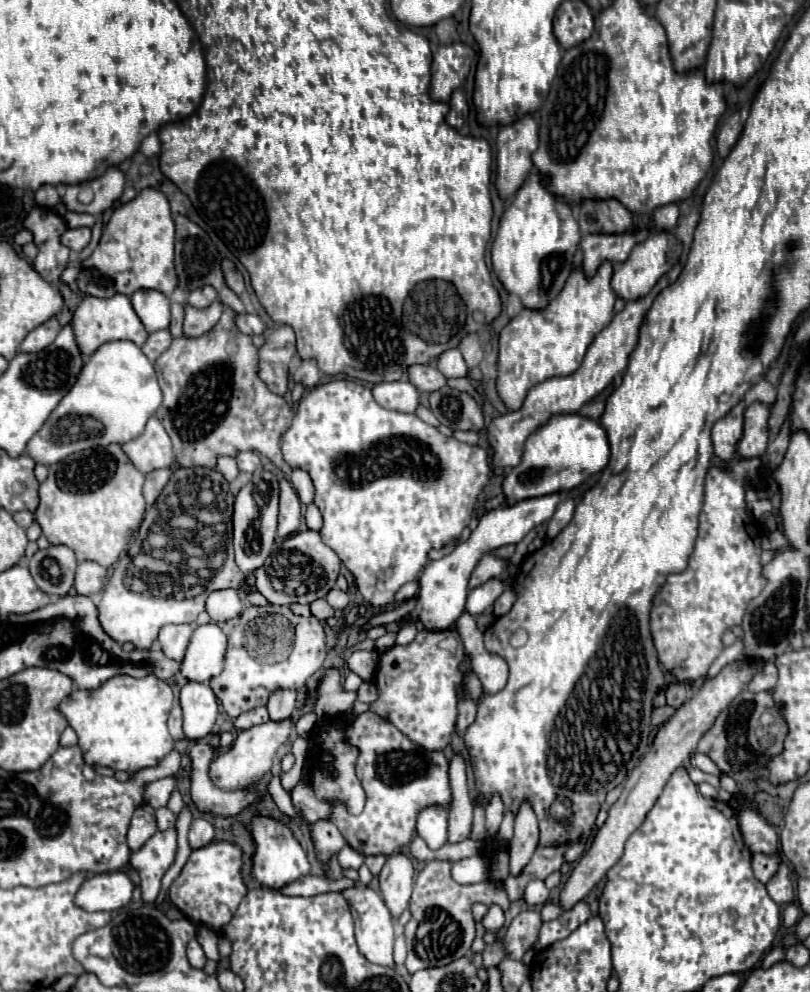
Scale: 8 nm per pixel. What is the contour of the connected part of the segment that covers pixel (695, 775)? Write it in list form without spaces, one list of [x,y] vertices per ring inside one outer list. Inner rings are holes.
[[[687,766],[687,772],[689,772],[689,776],[691,776],[691,780],[693,780],[695,784],[709,782],[709,784],[713,784],[713,786],[719,788],[719,778],[717,778],[717,776],[713,776],[713,774],[705,774],[705,772],[701,772],[701,770],[697,770],[697,768],[691,768],[691,766]]]

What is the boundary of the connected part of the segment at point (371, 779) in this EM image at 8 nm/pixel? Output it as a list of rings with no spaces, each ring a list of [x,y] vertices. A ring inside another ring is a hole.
[[[373,712],[357,716],[345,730],[345,740],[359,750],[355,770],[367,802],[365,810],[357,816],[349,814],[343,802],[333,802],[331,822],[339,828],[347,844],[365,856],[389,856],[391,852],[401,852],[401,846],[407,846],[415,834],[419,808],[427,808],[431,804],[447,808],[451,802],[451,788],[447,780],[449,760],[443,752],[429,752],[411,744],[411,740],[407,740],[407,736],[403,736],[389,720],[375,716]]]

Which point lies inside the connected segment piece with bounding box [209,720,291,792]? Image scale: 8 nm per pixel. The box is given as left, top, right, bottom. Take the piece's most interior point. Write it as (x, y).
(249, 759)

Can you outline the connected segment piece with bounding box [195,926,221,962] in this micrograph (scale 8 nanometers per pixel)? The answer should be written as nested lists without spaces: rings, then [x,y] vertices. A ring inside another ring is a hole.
[[[205,926],[197,928],[197,936],[195,936],[195,938],[197,938],[199,944],[203,946],[205,956],[207,956],[209,960],[221,962],[221,956],[219,956],[219,950],[217,950],[217,936],[215,936],[209,928],[205,928]]]

